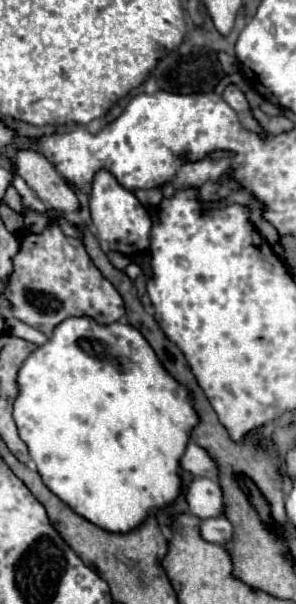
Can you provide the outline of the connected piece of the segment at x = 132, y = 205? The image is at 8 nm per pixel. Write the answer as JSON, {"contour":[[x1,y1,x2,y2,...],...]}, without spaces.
{"contour":[[99,171,95,175,89,197,91,197,89,209,91,209,91,219,93,219,93,225,97,231,97,239,101,243,105,243,107,249,119,251,119,253,131,257,149,247,149,233,151,233,149,211,139,203,139,199,131,191,121,187,111,173]]}

